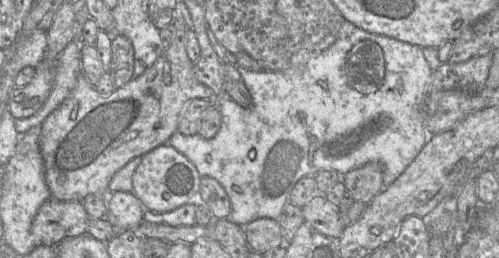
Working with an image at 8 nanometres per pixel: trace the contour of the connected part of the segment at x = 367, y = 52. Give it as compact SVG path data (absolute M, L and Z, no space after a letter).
M344 19L337 40L317 57L307 64L285 71L250 71L237 65L237 70L251 95L252 103L248 108L240 106L229 96L218 97L218 107L222 116L221 126L211 139L205 139L199 134L183 135L175 132L166 144L174 147L194 164L201 177L208 176L216 179L228 194L232 210L228 218L243 227L258 218L278 220L284 206L289 202L289 195L295 184L304 176L316 176L320 171L336 171L345 175L349 171L370 162L380 162L384 168L383 187L391 185L414 161L426 144L429 133L425 127L423 116L424 100L431 91L432 69L425 59L422 48L384 35L367 32Z

